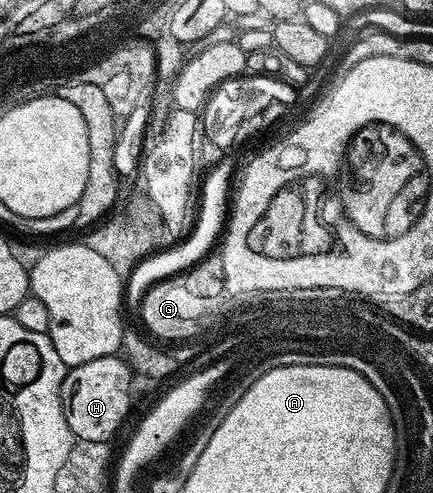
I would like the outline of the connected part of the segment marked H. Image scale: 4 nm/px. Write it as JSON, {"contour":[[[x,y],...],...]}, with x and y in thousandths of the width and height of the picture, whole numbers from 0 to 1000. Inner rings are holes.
{"contour":[[[256,718],[208,730],[155,753],[148,779],[148,842],[169,890],[185,897],[242,897],[268,880],[305,824],[309,753],[284,724]]]}

